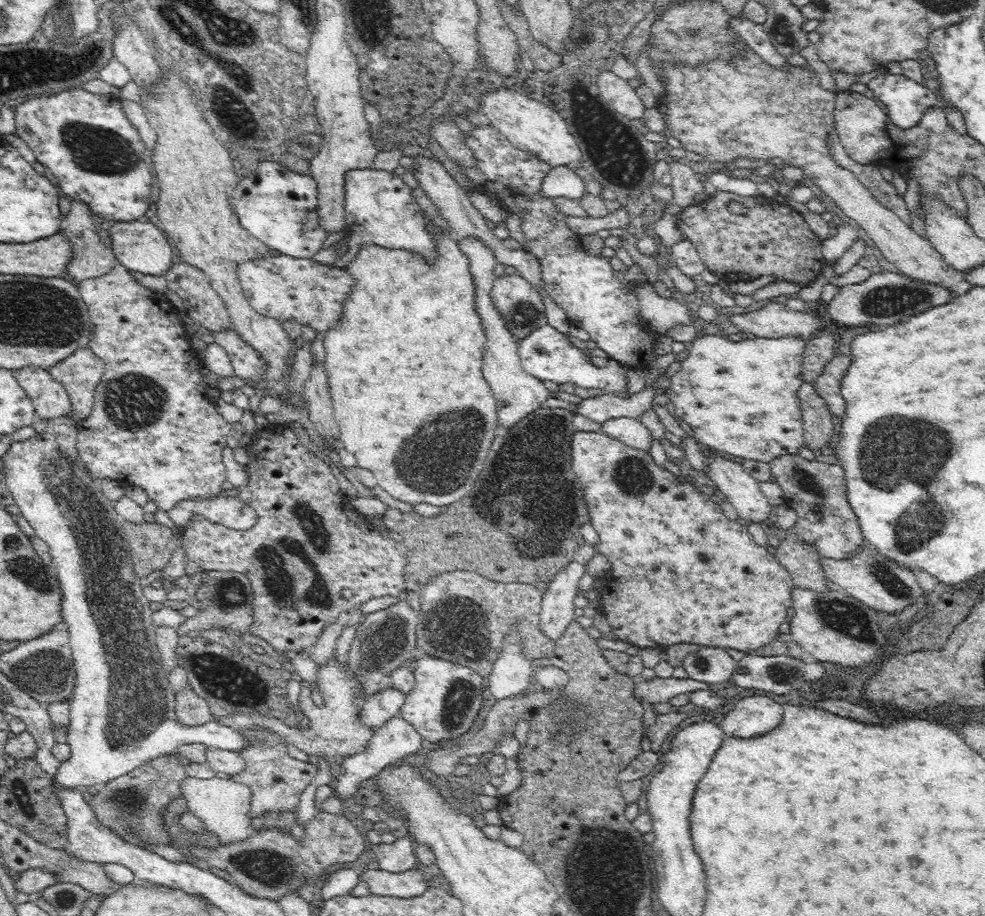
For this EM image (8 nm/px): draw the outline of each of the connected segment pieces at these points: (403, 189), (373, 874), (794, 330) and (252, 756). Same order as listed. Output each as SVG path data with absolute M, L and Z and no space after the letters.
M358 169L348 172L345 178L345 209L347 227L345 238L350 240L350 252L336 259L338 268L354 260L364 244L378 244L384 249L403 249L420 253L426 261L434 261L437 253L432 233L426 229L425 211L421 210L412 196L412 189L394 173L380 169Z
M414 868L403 873L363 869L360 881L366 882L370 894L396 898L414 898L429 887L424 876Z
M774 301L752 312L728 314L728 319L742 333L750 332L760 338L794 336L807 341L823 326L823 322L811 313L796 311L784 303Z
M263 730L247 732L248 746L238 750L245 762L245 767L235 775L228 776L230 779L242 783L252 791L252 804L249 814L250 820L263 817L268 813L296 813L298 811L300 795L314 782L318 768L310 762L300 761L292 757L286 749L286 745L274 746L270 738L258 740Z

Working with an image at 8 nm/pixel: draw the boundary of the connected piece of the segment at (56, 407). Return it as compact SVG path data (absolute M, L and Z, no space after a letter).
M27 366L16 369L13 375L33 402L38 416L54 419L71 413L69 394L57 380L54 380L49 369Z

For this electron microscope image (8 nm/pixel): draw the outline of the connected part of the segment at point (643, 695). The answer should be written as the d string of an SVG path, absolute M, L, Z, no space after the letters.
M656 677L651 681L642 681L639 678L635 682L635 689L633 694L635 698L646 700L650 704L657 702L668 702L670 698L678 696L678 694L688 694L694 692L702 685L697 680L691 678L662 678Z

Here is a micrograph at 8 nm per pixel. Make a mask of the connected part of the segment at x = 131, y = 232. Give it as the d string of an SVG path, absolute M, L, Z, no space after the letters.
M134 219L130 222L115 222L109 228L112 251L116 262L126 267L129 271L140 272L146 275L162 275L171 269L173 246L168 241L165 233L160 231L150 222L140 222Z

